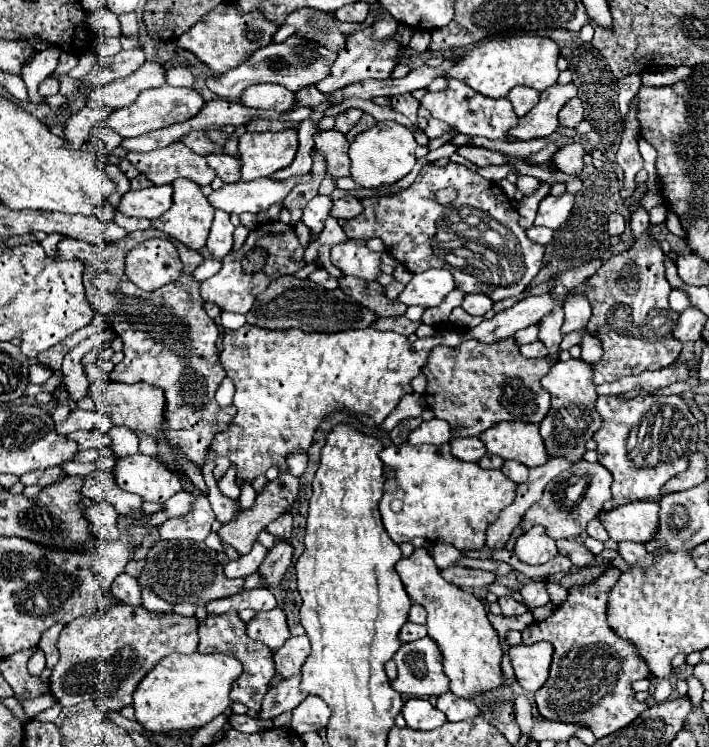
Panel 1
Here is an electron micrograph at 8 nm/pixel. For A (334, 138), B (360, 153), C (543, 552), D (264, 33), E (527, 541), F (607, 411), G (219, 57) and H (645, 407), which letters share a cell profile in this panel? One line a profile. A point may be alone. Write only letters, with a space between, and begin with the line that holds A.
A
B
C E
D G
F H

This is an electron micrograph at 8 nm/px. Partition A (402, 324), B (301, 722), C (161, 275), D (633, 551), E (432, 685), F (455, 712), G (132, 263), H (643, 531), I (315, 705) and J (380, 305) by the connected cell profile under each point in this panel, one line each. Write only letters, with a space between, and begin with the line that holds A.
A
B I
C G
D
E
F
H
J

